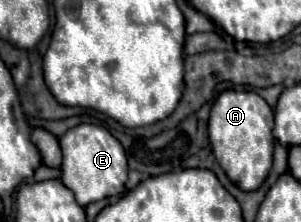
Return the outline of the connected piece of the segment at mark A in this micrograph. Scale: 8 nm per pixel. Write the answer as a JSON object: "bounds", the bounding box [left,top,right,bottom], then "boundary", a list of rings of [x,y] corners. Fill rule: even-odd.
{"bounds":[208,90,274,190],"boundary":[[[226,90],[212,106],[208,120],[210,146],[228,178],[242,190],[258,190],[272,166],[274,112],[256,92]]]}

